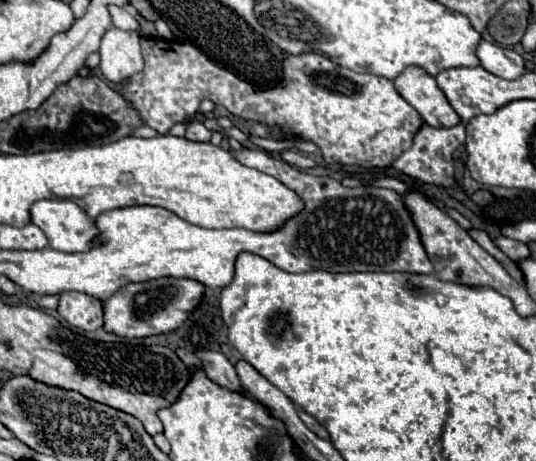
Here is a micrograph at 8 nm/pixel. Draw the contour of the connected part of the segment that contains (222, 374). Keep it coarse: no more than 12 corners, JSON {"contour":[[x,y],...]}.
{"contour":[[195,351],[207,377],[243,391],[235,367],[219,351]]}

